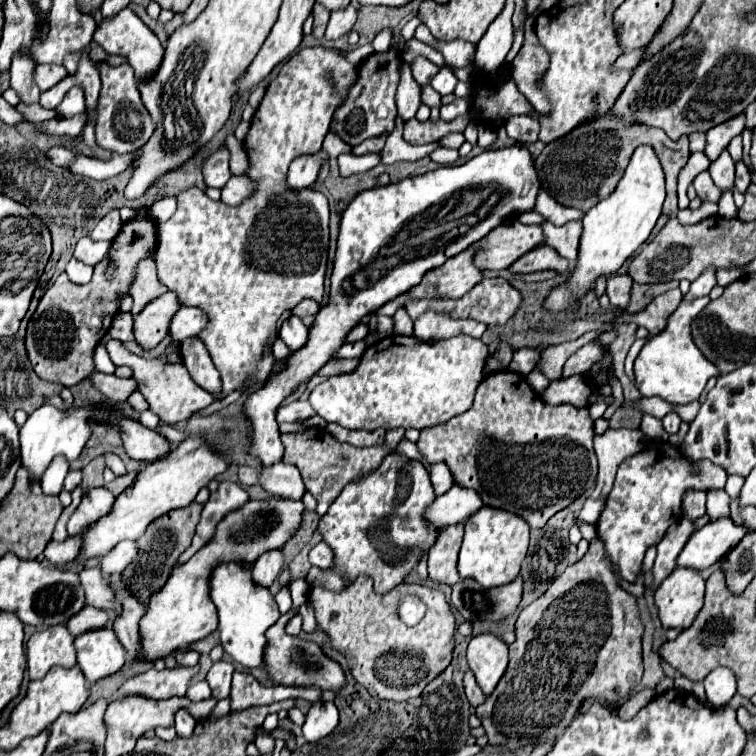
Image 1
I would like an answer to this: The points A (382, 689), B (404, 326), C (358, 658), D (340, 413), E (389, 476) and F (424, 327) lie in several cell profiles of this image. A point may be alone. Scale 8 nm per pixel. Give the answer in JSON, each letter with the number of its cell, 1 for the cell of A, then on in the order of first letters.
{"A":1,"B":2,"C":1,"D":3,"E":4,"F":5}

